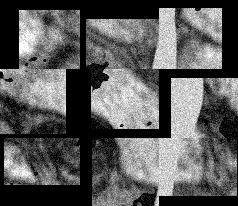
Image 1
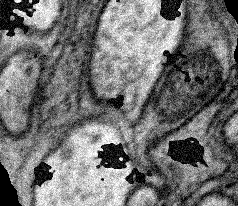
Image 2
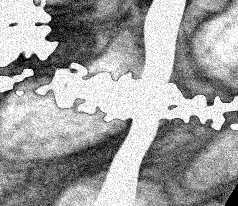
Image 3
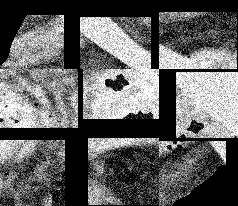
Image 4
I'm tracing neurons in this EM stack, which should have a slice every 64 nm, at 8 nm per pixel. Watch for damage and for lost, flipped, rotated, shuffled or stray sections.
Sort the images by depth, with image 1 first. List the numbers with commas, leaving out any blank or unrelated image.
1, 3, 4, 2

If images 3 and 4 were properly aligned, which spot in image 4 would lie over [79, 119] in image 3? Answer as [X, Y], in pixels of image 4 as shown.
[145, 83]

